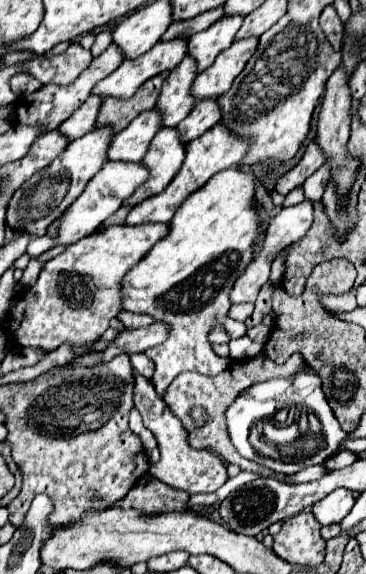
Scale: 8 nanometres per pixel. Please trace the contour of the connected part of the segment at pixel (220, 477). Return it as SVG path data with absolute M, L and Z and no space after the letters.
M135 373L133 401L135 401L137 411L143 417L145 427L155 433L155 439L159 443L161 459L155 465L151 465L153 477L157 477L159 481L163 481L175 489L183 489L189 495L211 493L211 491L219 489L229 479L227 467L219 455L213 455L211 451L205 451L205 449L193 449L189 445L189 441L187 441L189 433L185 433L185 427L181 425L181 421L177 417L173 417L173 411L165 405L165 401L161 397L157 397L155 385L151 385L151 381L139 373Z

